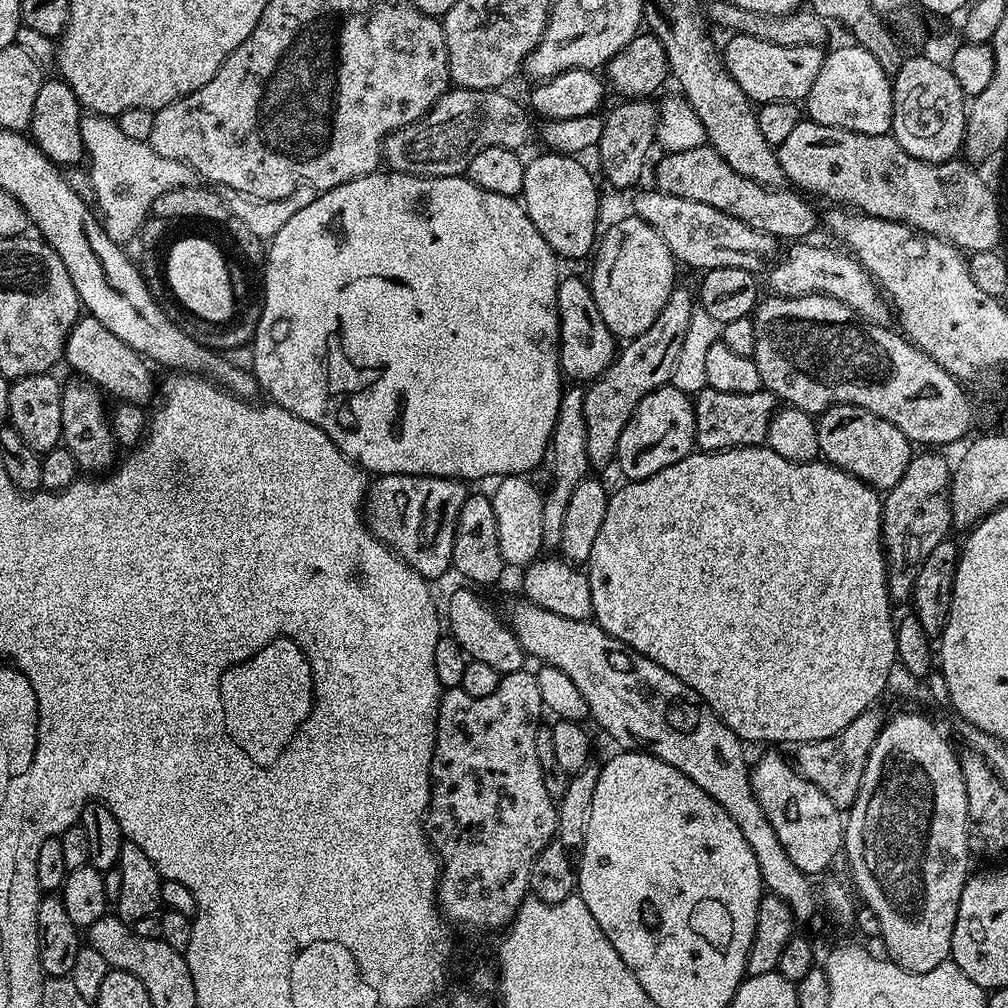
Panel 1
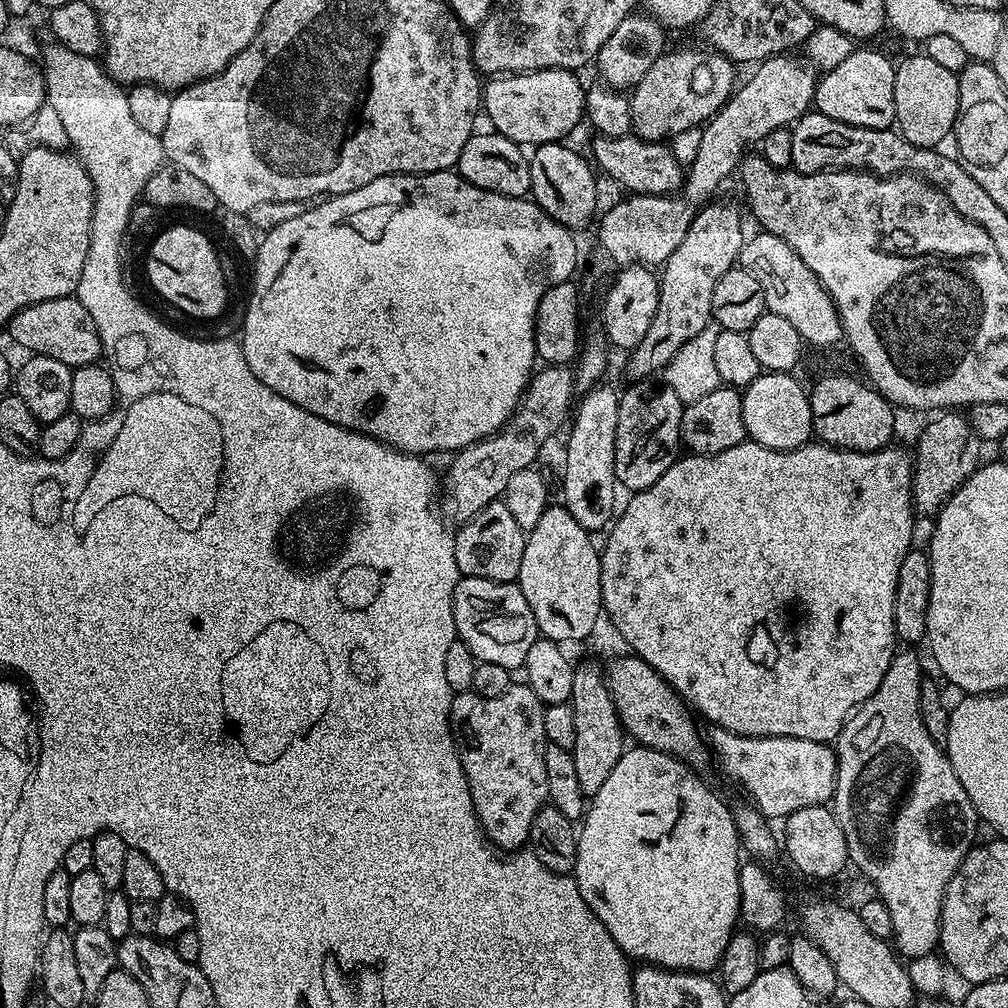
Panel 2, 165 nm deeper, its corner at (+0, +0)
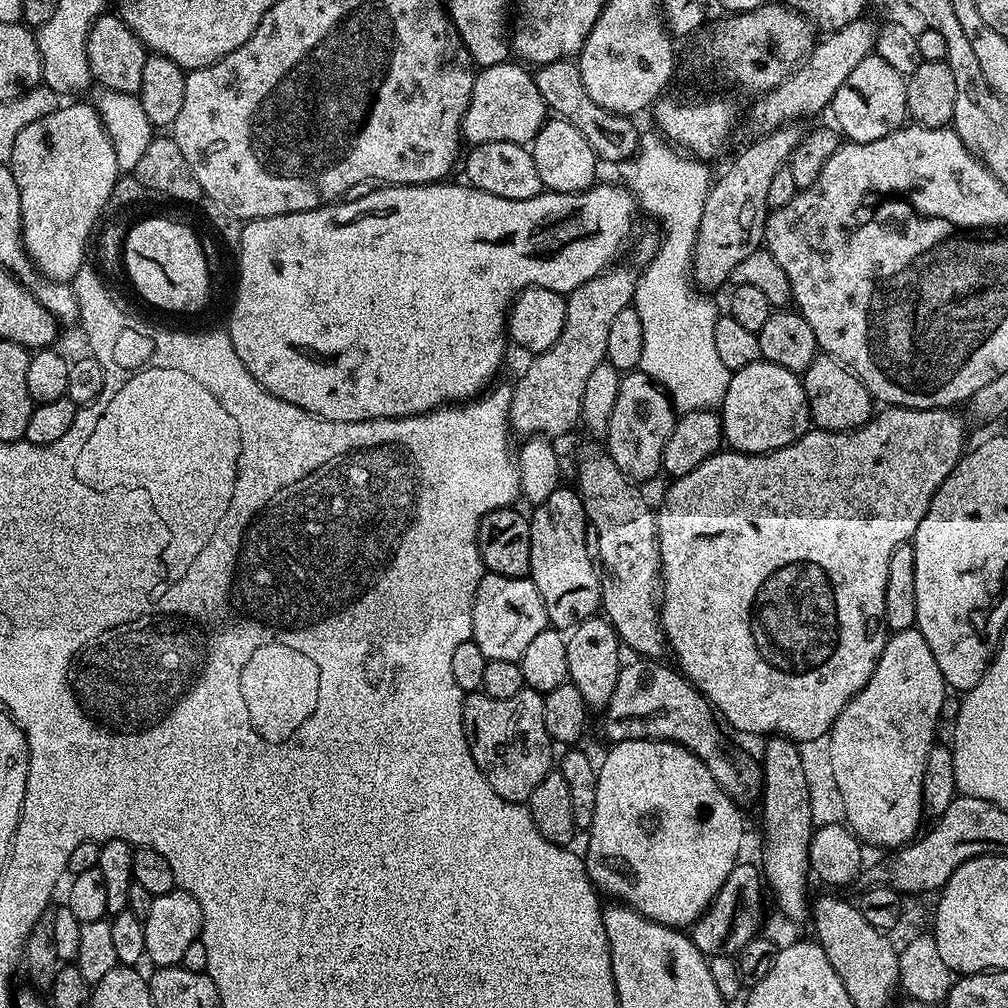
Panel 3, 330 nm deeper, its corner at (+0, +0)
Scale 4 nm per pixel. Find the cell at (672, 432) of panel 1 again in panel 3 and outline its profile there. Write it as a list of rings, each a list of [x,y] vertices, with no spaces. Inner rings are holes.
[[[639,370],[623,373],[606,437],[608,455],[614,458],[618,470],[625,472],[633,482],[652,480],[656,475],[659,477],[662,472],[662,454],[677,419],[677,409],[672,407],[667,392],[656,381]]]

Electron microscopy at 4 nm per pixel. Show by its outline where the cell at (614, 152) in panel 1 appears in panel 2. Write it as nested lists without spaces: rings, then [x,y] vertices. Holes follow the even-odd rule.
[[[707,47],[700,48],[676,48],[665,50],[656,60],[650,70],[638,82],[635,88],[631,89],[630,99],[632,101],[632,132],[641,140],[653,142],[664,142],[669,138],[682,134],[682,130],[700,128],[708,123],[715,116],[718,109],[732,96],[737,87],[736,80],[737,65],[723,56],[720,52],[714,52]]]

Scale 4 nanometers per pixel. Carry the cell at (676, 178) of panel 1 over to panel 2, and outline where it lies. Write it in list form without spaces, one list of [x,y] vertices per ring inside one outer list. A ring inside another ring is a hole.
[[[635,134],[618,138],[597,135],[595,139],[591,159],[599,171],[610,174],[610,178],[614,178],[614,182],[621,184],[629,193],[637,196],[671,196],[683,189],[685,169],[674,158],[667,143],[641,140]]]

